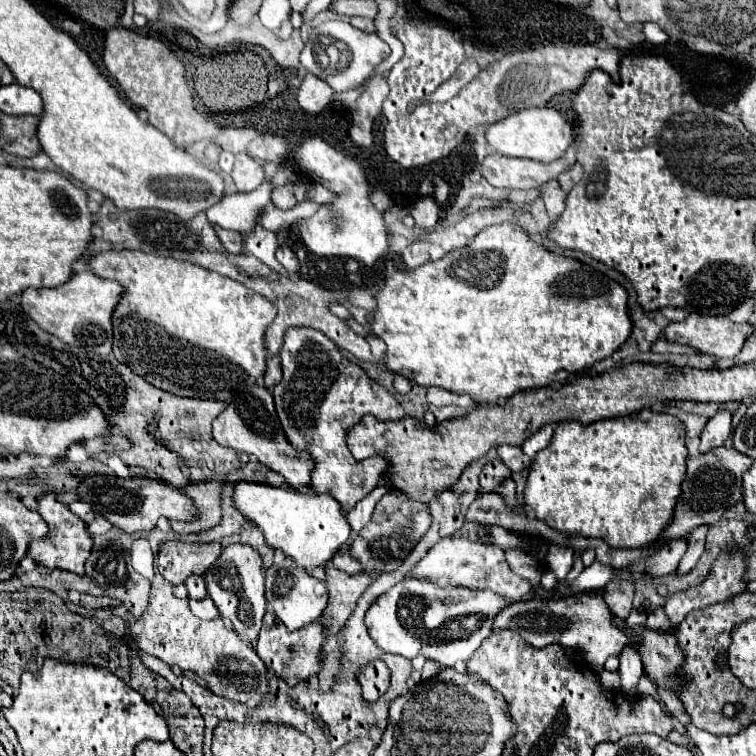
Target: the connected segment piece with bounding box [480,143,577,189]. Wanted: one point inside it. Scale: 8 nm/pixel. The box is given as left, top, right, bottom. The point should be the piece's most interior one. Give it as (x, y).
(500, 171)

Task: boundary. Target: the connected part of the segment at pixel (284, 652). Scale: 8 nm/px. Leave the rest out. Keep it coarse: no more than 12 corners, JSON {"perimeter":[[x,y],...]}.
{"perimeter":[[266,611],[260,659],[288,685],[322,669],[320,623],[300,631]]}

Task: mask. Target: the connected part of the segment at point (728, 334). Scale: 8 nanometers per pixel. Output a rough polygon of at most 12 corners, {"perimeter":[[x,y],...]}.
{"perimeter":[[688,315],[662,339],[712,357],[736,357],[750,325]]}

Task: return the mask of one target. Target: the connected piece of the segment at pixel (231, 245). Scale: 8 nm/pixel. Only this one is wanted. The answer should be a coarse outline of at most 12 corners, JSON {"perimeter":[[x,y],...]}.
{"perimeter":[[214,227],[220,243],[228,253],[242,251],[242,235],[238,231]]}

